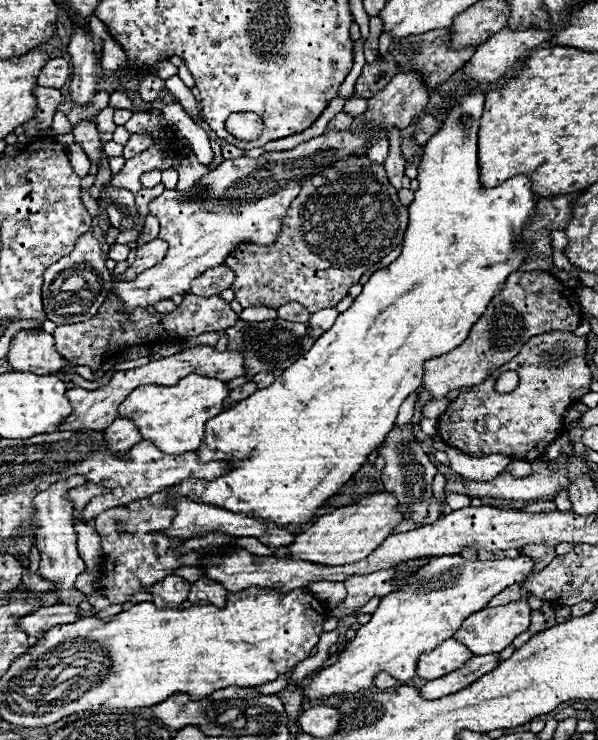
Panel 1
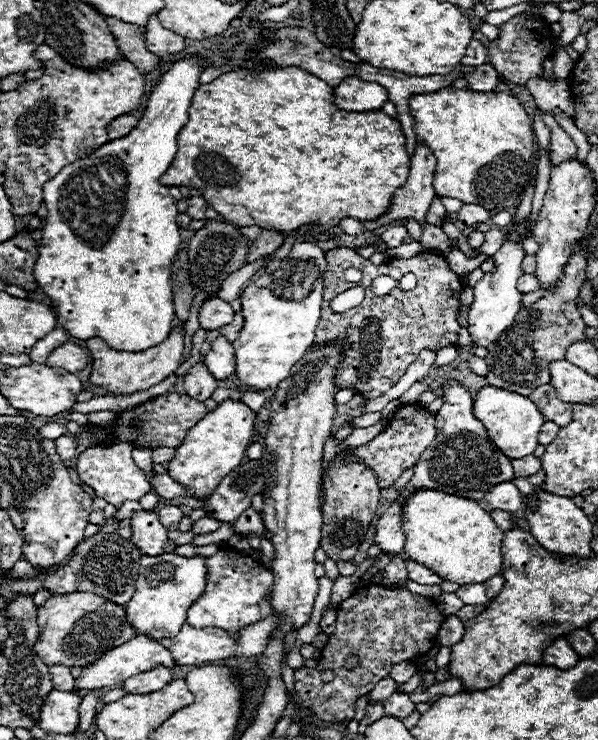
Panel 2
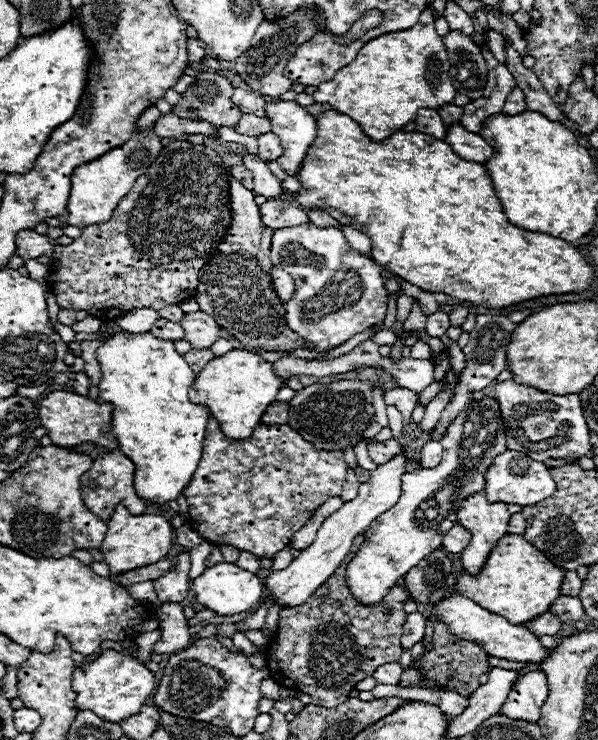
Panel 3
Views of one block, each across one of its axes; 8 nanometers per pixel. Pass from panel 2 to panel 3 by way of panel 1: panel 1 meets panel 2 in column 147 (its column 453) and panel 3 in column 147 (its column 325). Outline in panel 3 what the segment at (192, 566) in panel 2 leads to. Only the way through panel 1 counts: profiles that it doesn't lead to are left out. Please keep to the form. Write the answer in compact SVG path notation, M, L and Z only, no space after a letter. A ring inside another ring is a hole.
M106 650L96 660L76 666L72 688L76 692L74 702L78 710L94 710L94 714L106 718L108 722L120 722L138 714L142 704L156 688L156 682L154 674L144 664L140 664L138 658L124 656L116 650Z

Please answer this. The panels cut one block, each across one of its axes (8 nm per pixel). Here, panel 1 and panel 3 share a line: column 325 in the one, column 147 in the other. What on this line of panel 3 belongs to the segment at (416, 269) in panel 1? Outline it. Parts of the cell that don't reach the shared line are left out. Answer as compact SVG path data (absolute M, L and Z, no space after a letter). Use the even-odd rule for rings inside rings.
M118 332L114 334L106 344L102 344L98 350L96 350L96 358L100 362L100 368L102 368L102 382L98 384L98 402L102 404L112 404L114 406L114 412L112 412L112 430L114 430L114 436L118 440L118 448L134 462L134 466L138 466L138 474L134 476L134 488L138 490L138 494L142 494L142 498L146 498L146 502L150 504L168 504L172 500L176 500L184 488L190 484L192 480L192 474L194 470L198 468L198 462L200 462L200 456L202 456L202 440L204 440L204 432L206 432L206 424L208 424L208 418L210 418L210 412L206 406L198 406L198 404L192 404L188 400L188 388L192 386L196 374L192 372L192 368L188 366L188 362L184 360L184 356L180 356L176 350L174 350L174 342L170 340L158 340L154 338L152 334L144 332L144 334L128 334L128 332Z

